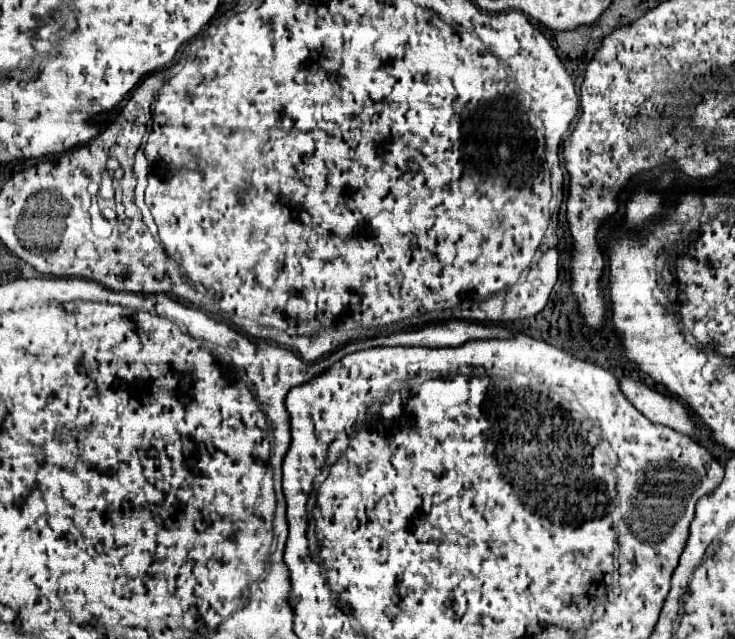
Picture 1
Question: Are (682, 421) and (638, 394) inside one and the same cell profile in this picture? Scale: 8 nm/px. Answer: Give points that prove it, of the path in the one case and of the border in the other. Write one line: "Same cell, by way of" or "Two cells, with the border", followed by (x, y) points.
Same cell, by way of (661, 407)

